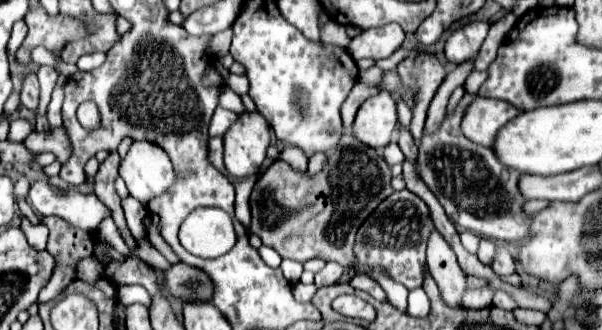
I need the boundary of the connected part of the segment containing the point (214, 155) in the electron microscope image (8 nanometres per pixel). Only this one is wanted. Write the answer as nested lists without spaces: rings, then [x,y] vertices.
[[[217,136],[217,138],[209,138],[207,150],[209,150],[209,162],[211,162],[217,170],[221,170],[229,180],[233,180],[231,174],[225,170],[225,164],[223,164],[223,140],[221,140],[219,136]]]

